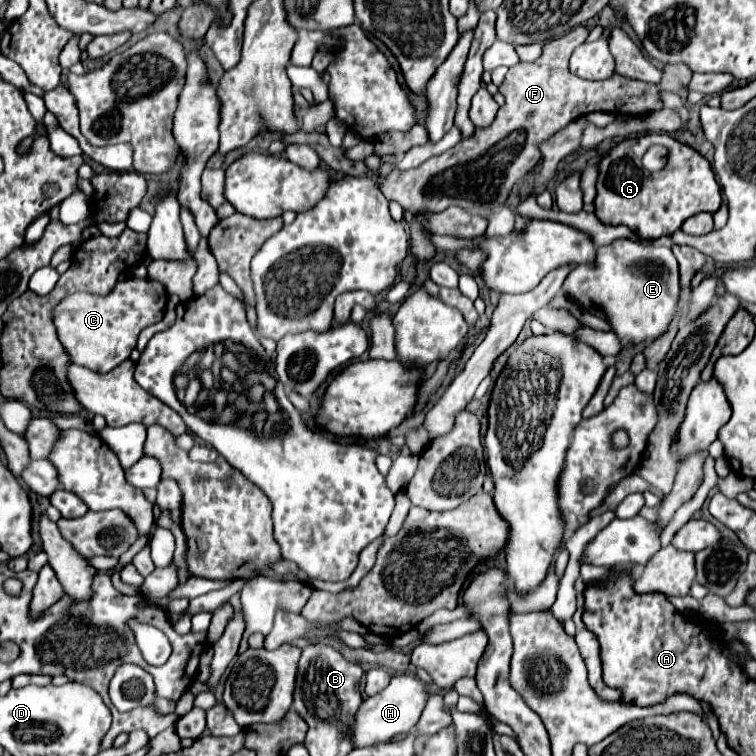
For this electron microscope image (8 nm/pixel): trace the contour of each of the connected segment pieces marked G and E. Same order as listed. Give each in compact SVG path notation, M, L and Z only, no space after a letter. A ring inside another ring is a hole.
M644 134L620 142L600 162L598 196L594 204L596 216L604 224L622 224L628 226L640 240L658 240L672 236L690 216L700 212L714 214L722 204L722 196L712 166L702 154L680 144L668 134ZM652 144L662 144L670 150L668 164L658 172L648 172L642 166L642 156Z
M620 238L608 246L596 248L594 264L576 266L568 274L562 290L590 314L598 312L604 316L618 338L628 336L638 344L664 334L676 314L680 294L678 262L666 244L644 244Z

